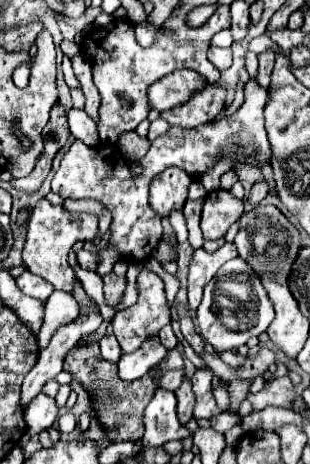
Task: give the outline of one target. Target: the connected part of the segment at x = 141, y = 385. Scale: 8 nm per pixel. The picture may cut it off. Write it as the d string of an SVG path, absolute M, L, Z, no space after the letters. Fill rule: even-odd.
M93 345L93 349L71 349L65 359L65 371L69 371L73 379L79 381L89 393L95 417L107 431L109 441L139 441L143 437L143 411L155 393L155 371L149 371L141 379L125 383L117 375L117 365L101 357L99 345Z

